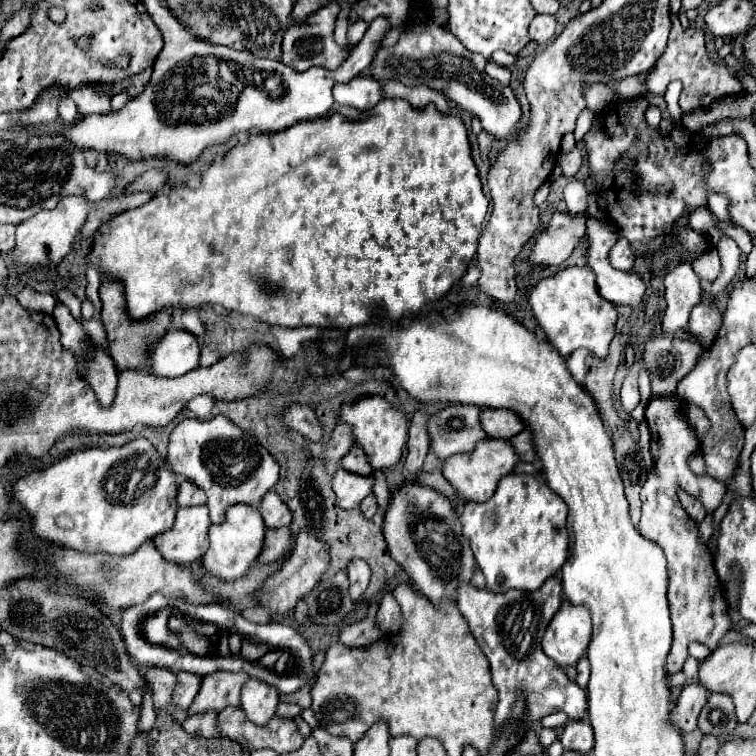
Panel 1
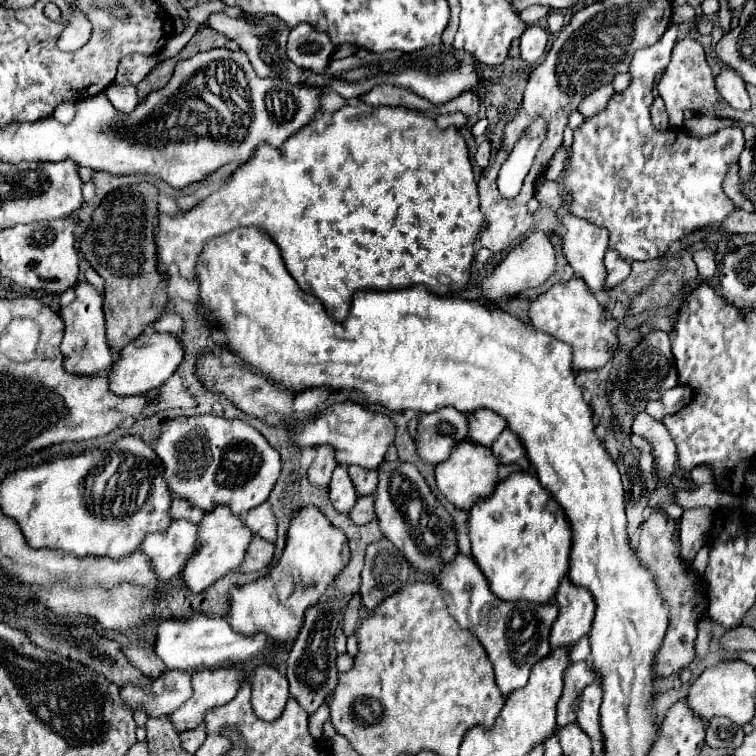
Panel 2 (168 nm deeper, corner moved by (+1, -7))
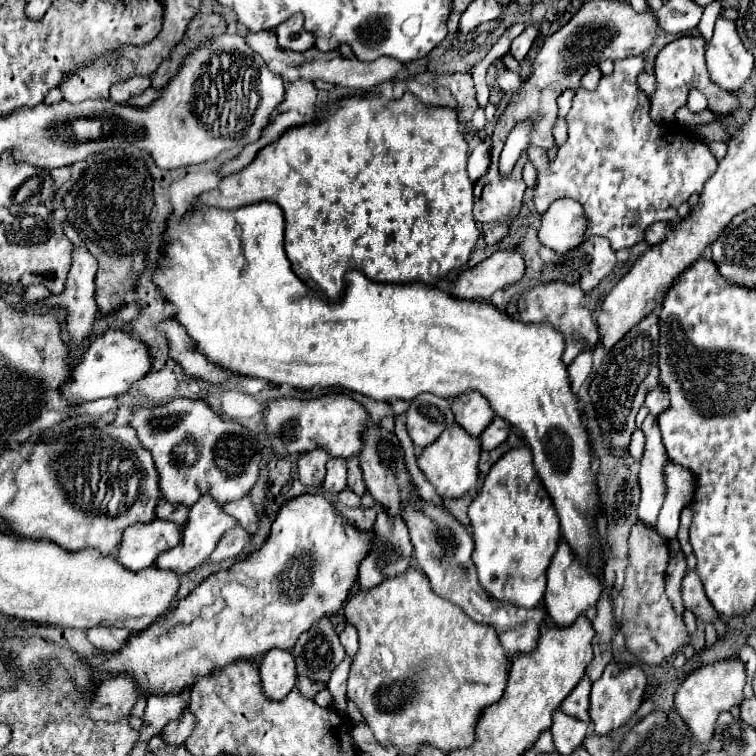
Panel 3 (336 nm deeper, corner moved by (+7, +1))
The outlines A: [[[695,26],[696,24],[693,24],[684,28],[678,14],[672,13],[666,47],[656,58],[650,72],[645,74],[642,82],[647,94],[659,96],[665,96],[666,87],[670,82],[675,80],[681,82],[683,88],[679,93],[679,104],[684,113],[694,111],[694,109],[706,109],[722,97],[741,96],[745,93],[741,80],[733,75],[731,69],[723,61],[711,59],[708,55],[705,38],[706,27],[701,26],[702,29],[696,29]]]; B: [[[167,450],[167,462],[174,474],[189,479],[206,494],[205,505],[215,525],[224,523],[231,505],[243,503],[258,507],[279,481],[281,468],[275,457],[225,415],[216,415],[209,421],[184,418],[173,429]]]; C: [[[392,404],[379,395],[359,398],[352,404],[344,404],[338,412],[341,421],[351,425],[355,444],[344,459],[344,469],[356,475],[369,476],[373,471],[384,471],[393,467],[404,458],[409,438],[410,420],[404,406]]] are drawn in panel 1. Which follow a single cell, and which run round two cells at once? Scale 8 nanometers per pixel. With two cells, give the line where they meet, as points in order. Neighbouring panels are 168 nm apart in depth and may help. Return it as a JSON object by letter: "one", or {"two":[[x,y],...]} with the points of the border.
{"A":"one","B":"one","C":{"two":[[355,444],[365,453],[365,457],[373,470]]}}

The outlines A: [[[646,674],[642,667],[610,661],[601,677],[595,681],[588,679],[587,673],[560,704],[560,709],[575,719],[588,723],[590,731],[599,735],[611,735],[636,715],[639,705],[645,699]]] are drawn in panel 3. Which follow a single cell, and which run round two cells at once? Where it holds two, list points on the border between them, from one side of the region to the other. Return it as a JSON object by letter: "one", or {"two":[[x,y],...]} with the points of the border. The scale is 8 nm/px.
{"A":{"two":[[592,681],[587,711],[589,723]]}}

